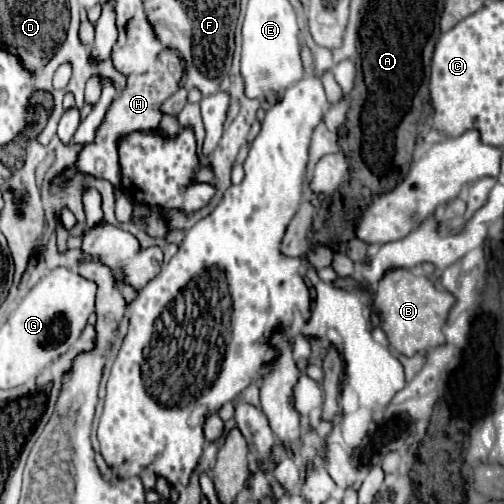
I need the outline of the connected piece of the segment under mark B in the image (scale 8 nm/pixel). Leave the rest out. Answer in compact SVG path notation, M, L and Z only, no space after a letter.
M388 270L374 292L374 310L382 318L382 330L386 332L388 342L404 356L414 356L416 352L426 352L426 348L444 344L442 326L452 304L454 296L450 292L436 290L426 276L416 276L410 270Z

